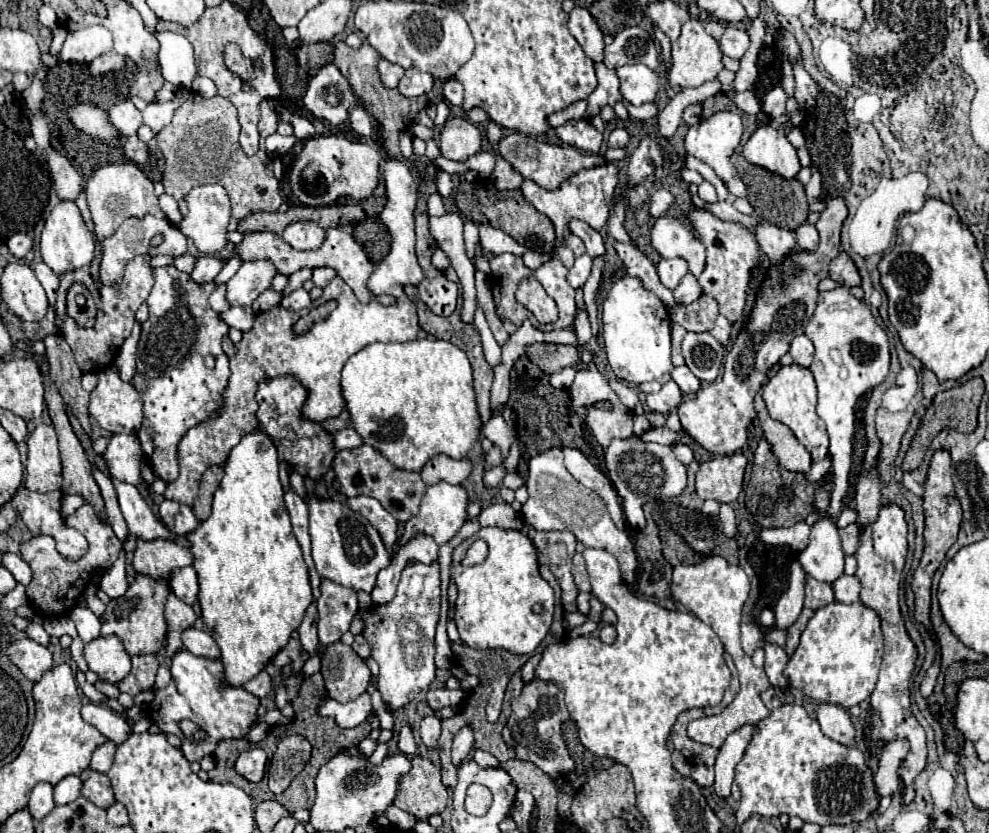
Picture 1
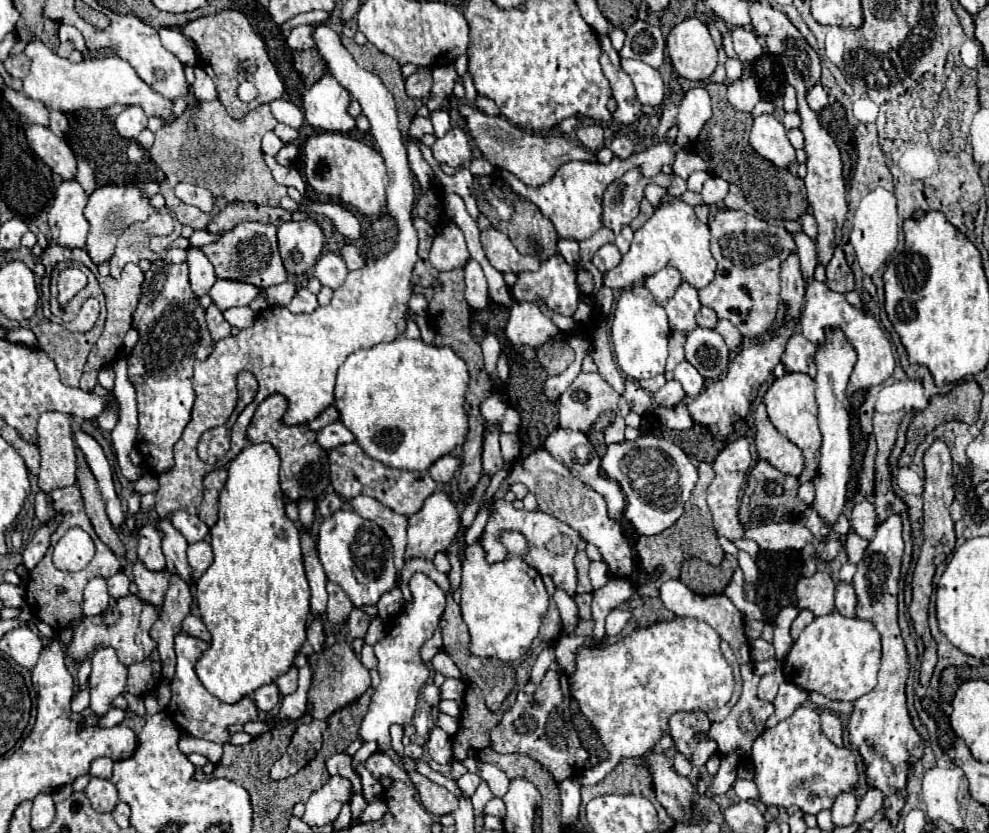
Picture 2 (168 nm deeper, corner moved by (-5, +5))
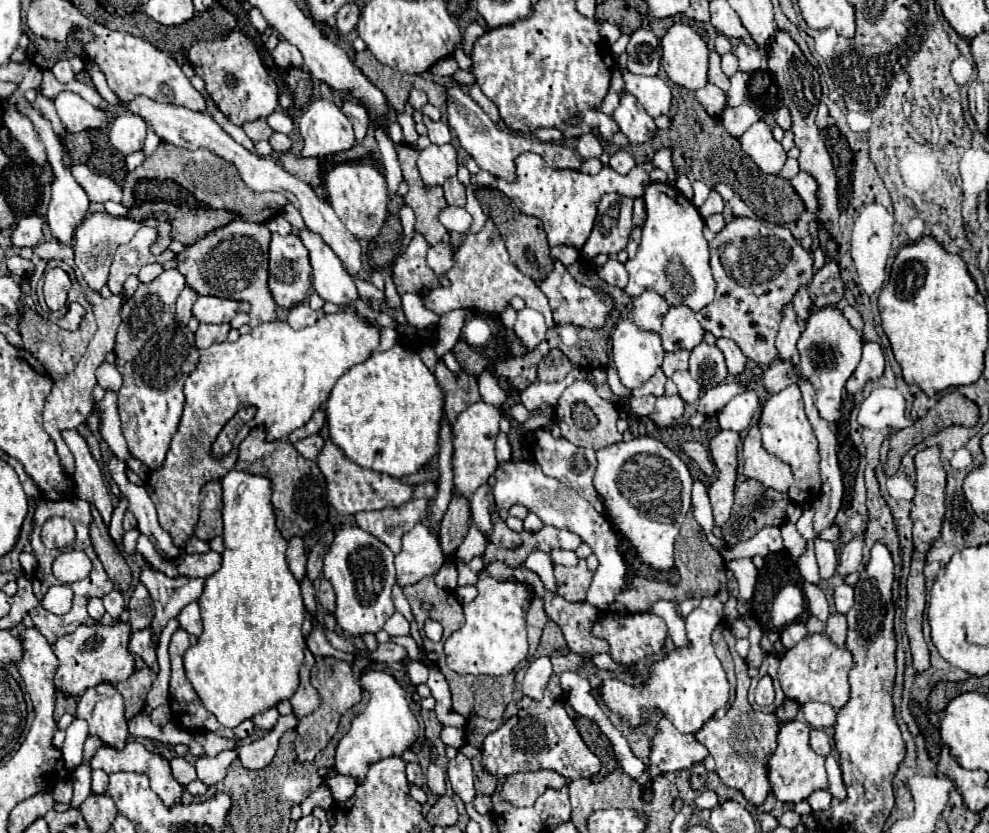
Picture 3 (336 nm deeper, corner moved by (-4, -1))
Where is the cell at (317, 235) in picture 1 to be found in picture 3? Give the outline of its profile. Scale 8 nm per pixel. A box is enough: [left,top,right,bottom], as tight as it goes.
[270,233,312,309]

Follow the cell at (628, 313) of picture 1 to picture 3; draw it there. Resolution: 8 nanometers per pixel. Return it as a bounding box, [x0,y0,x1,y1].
[612,317,664,389]

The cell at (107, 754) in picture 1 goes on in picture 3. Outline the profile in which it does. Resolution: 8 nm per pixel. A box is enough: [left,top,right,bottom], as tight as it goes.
[92,769,108,793]

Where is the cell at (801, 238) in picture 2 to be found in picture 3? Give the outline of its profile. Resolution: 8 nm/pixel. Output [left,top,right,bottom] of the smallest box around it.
[792,285,812,321]

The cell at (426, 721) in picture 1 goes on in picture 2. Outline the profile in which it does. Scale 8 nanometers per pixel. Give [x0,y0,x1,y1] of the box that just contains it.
[427,727,451,765]

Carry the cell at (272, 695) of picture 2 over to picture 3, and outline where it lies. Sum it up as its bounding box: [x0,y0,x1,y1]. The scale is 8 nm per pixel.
[252,707,280,729]

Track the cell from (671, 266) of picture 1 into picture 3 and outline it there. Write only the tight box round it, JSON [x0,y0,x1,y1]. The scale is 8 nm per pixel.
[632,291,668,331]

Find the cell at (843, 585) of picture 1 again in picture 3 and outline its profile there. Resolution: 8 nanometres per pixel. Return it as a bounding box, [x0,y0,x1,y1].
[826,613,848,645]

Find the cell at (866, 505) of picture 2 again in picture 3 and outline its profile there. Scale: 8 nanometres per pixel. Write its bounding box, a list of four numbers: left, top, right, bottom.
[838,535,864,575]

